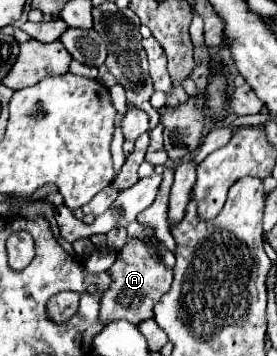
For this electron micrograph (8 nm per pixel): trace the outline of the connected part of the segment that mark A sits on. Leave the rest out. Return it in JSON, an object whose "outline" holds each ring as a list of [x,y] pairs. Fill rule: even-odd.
{"outline":[[[127,239],[125,247],[117,251],[117,259],[107,273],[111,275],[111,285],[101,297],[99,311],[103,323],[111,323],[115,319],[129,319],[133,325],[137,325],[143,319],[151,319],[153,305],[161,299],[163,293],[167,293],[173,281],[173,271],[165,267],[157,253],[139,239]]]}

